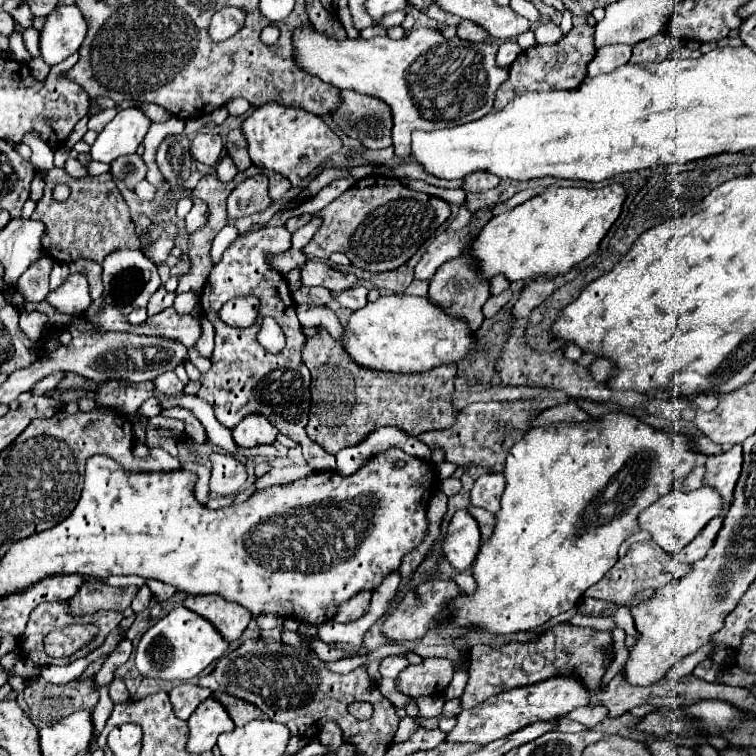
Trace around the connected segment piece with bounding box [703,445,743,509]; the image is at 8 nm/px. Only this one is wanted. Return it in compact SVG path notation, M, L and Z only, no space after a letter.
M733 445L723 455L711 455L705 459L705 483L707 487L717 489L717 493L723 499L723 509L727 509L733 501L733 489L741 473L741 461L743 453L739 445Z

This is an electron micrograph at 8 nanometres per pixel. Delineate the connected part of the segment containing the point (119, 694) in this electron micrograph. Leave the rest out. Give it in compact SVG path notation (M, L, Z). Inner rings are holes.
M115 677L115 679L107 685L107 689L109 689L109 697L111 697L113 703L131 703L129 693L127 693L127 687L125 687L125 683L123 683L119 677Z

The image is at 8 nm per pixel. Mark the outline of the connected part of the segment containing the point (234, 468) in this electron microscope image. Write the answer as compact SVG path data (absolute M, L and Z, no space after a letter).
M213 453L211 455L213 471L211 471L211 493L215 495L233 495L247 481L245 465L233 459L231 455Z

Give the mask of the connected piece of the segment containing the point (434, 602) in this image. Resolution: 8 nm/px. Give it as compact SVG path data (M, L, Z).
M429 579L409 591L405 591L403 599L399 599L397 607L387 615L387 619L381 625L381 633L391 639L391 641L415 641L421 639L427 629L435 623L435 619L445 611L447 601L459 595L459 587L453 581L439 581L439 579Z

